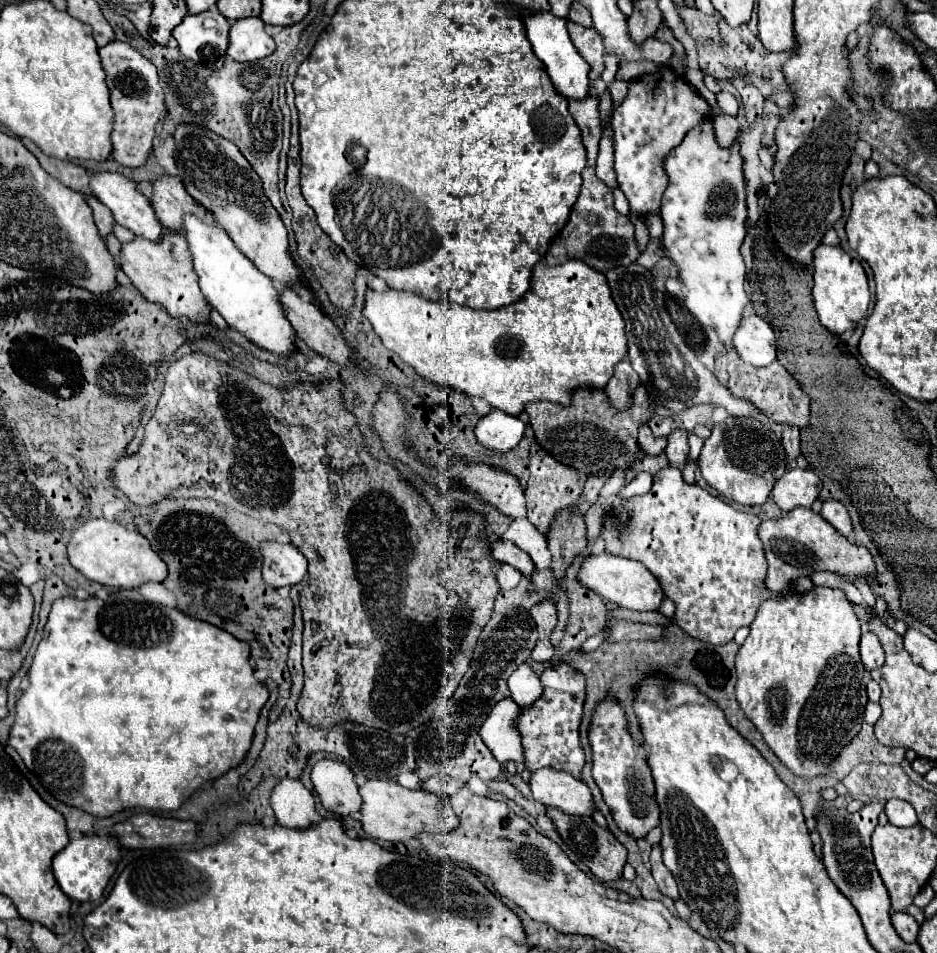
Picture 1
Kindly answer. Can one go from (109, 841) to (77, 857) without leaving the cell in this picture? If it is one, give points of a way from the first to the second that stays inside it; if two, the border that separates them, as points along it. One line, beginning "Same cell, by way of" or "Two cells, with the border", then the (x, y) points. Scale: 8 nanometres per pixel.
Same cell, by way of (82, 843)

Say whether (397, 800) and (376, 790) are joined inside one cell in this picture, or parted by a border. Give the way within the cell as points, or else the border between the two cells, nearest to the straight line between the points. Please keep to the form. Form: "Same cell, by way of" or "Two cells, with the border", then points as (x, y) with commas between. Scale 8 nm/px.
Same cell, by way of (394, 803)

